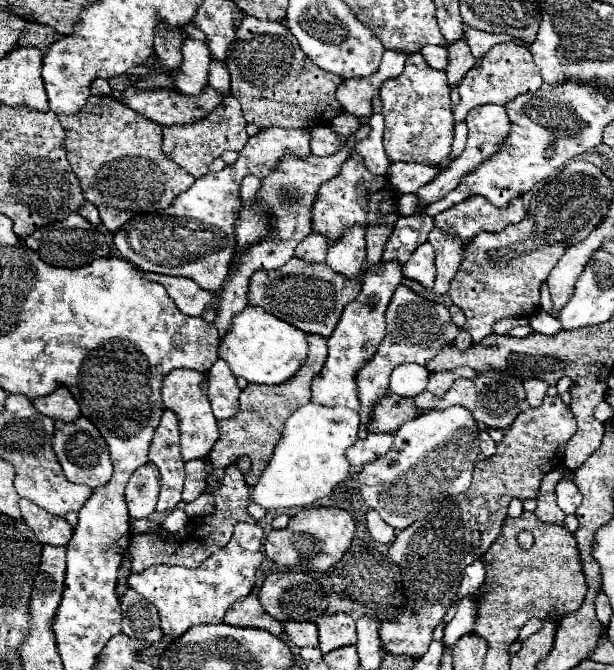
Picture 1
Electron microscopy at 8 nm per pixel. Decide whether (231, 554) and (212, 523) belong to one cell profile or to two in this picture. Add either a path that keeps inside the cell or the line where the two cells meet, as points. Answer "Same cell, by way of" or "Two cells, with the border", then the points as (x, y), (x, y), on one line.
Two cells, with the border (147, 569), (149, 566), (157, 565), (158, 563), (198, 568), (202, 561), (205, 561), (210, 555), (213, 555), (228, 544), (238, 523), (256, 522)

